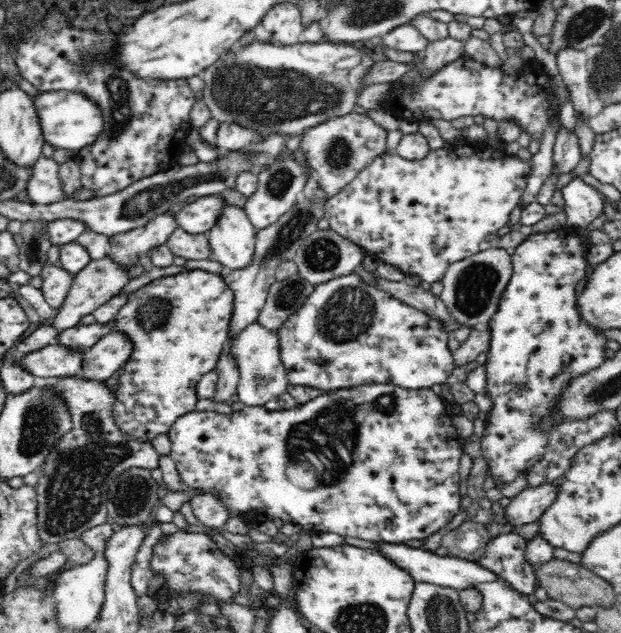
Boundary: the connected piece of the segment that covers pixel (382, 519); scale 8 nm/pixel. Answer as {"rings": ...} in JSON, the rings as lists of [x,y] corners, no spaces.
{"rings":[[[393,384],[362,385],[358,388],[321,392],[314,399],[283,411],[269,411],[265,406],[245,406],[230,414],[198,410],[186,413],[175,420],[171,429],[168,429],[167,434],[172,443],[169,456],[175,462],[181,480],[189,488],[213,495],[225,505],[229,517],[247,518],[254,524],[254,528],[263,521],[273,521],[277,518],[285,524],[297,523],[303,530],[312,534],[336,533],[345,538],[359,538],[383,544],[403,544],[414,539],[425,540],[440,531],[460,512],[459,468],[464,451],[461,449],[461,438],[453,426],[454,415],[450,404],[431,388],[405,389]]]}

